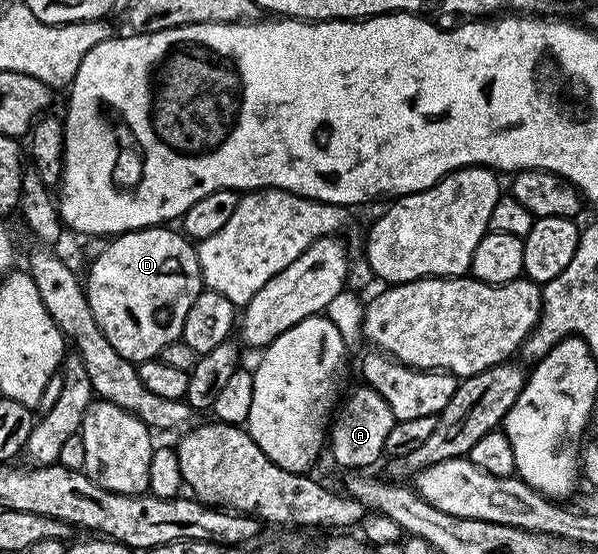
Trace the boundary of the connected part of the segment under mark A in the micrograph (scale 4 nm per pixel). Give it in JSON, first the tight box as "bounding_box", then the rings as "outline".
{"bounding_box":[328,386,396,470],"outline":[[[359,386],[344,400],[328,428],[328,456],[330,452],[331,458],[339,464],[339,469],[370,470],[378,459],[383,459],[388,434],[396,423],[394,415],[388,402],[384,402],[384,398],[376,394],[376,390],[365,386]]]}

